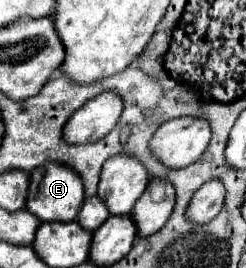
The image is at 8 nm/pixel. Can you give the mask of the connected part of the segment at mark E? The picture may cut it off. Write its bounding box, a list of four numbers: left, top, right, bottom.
[24,164,84,222]

